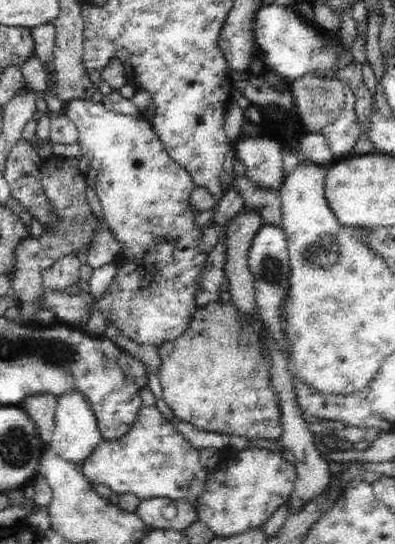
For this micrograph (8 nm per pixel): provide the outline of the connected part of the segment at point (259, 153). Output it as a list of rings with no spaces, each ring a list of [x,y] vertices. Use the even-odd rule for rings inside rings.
[[[273,137],[248,138],[236,140],[236,158],[246,168],[245,175],[254,184],[266,189],[280,190],[286,173],[282,167],[282,146]]]

